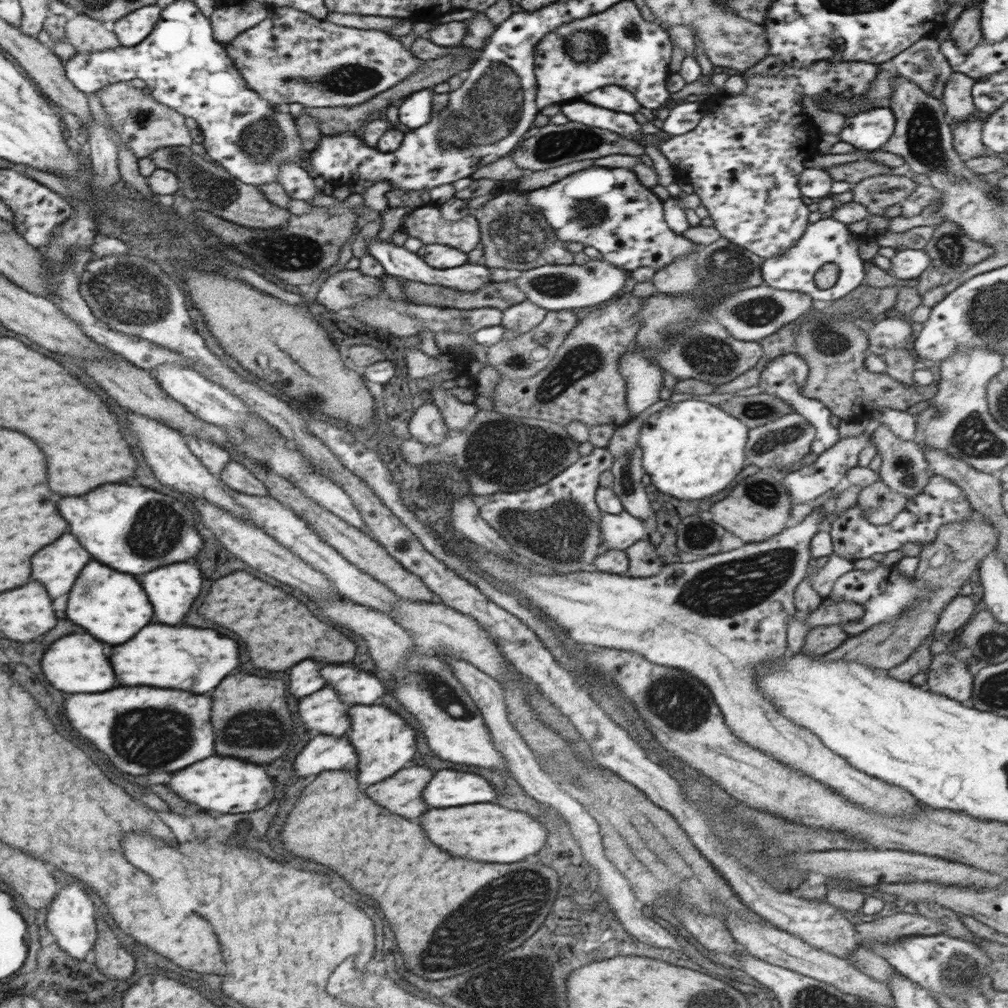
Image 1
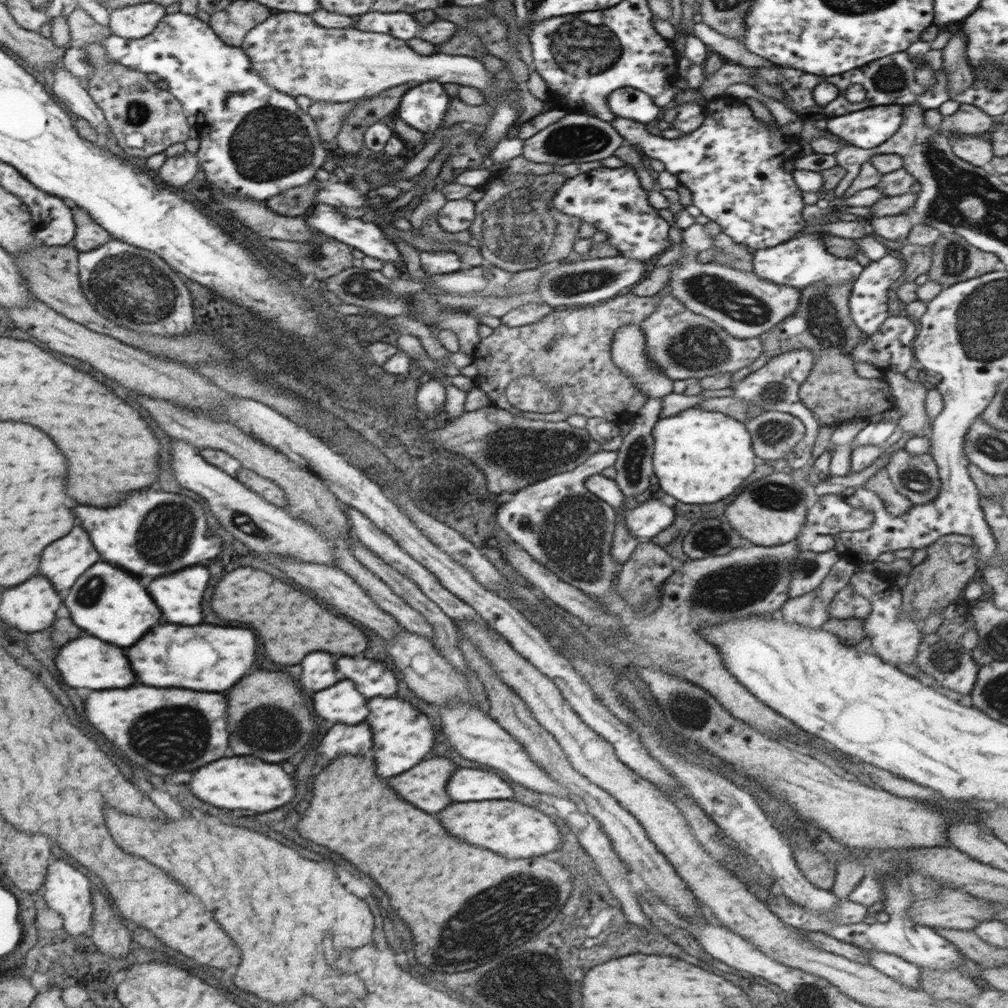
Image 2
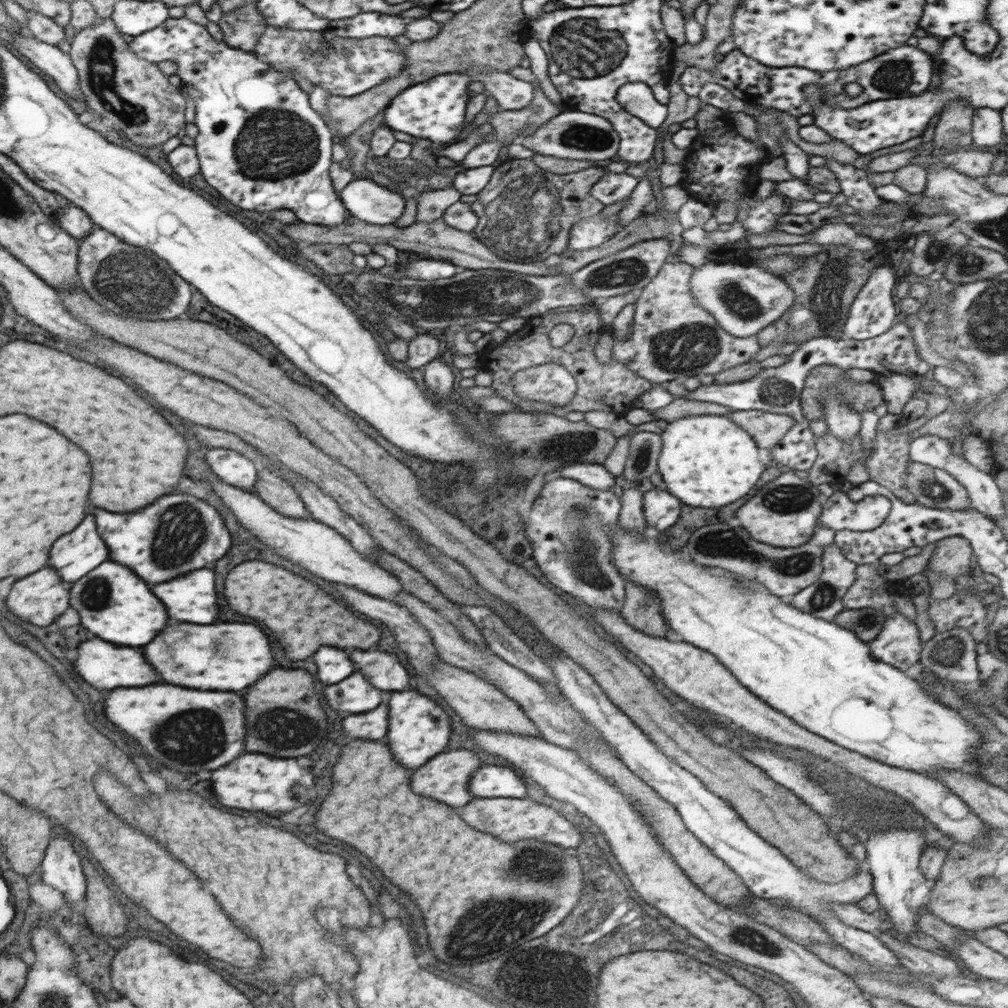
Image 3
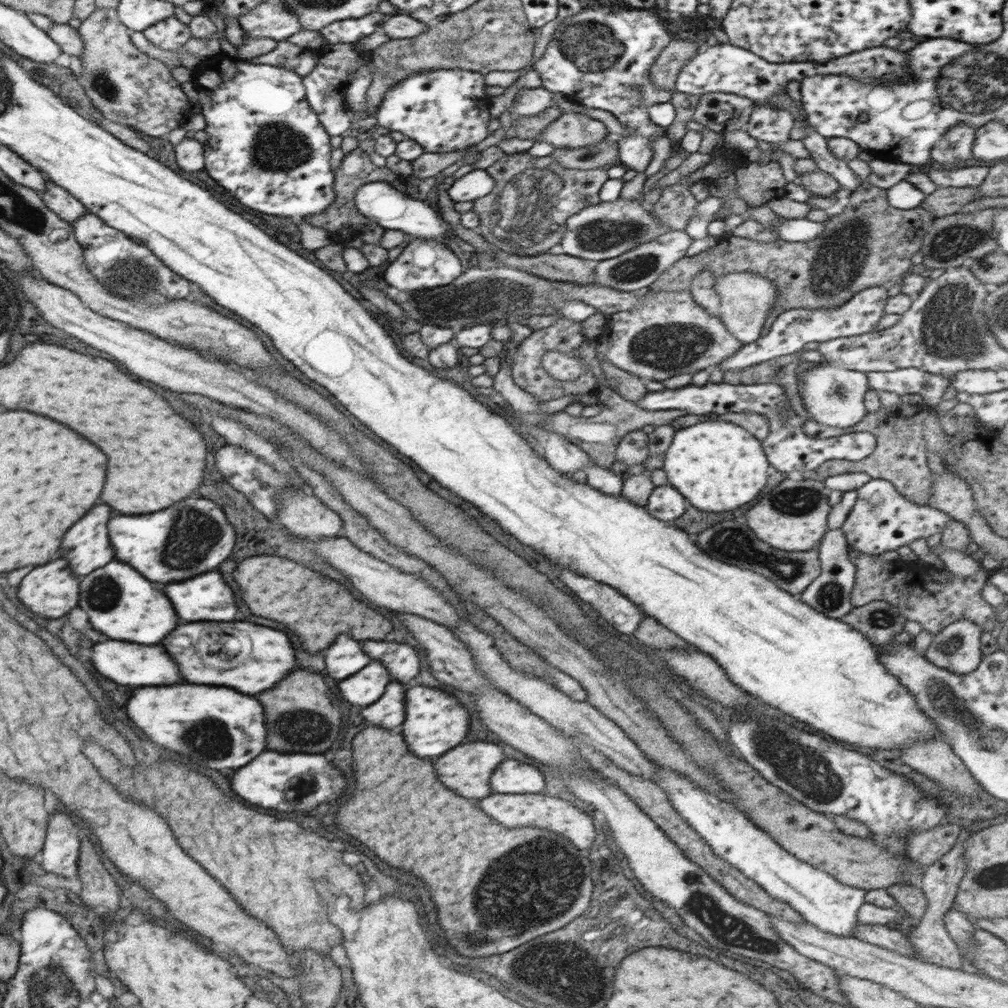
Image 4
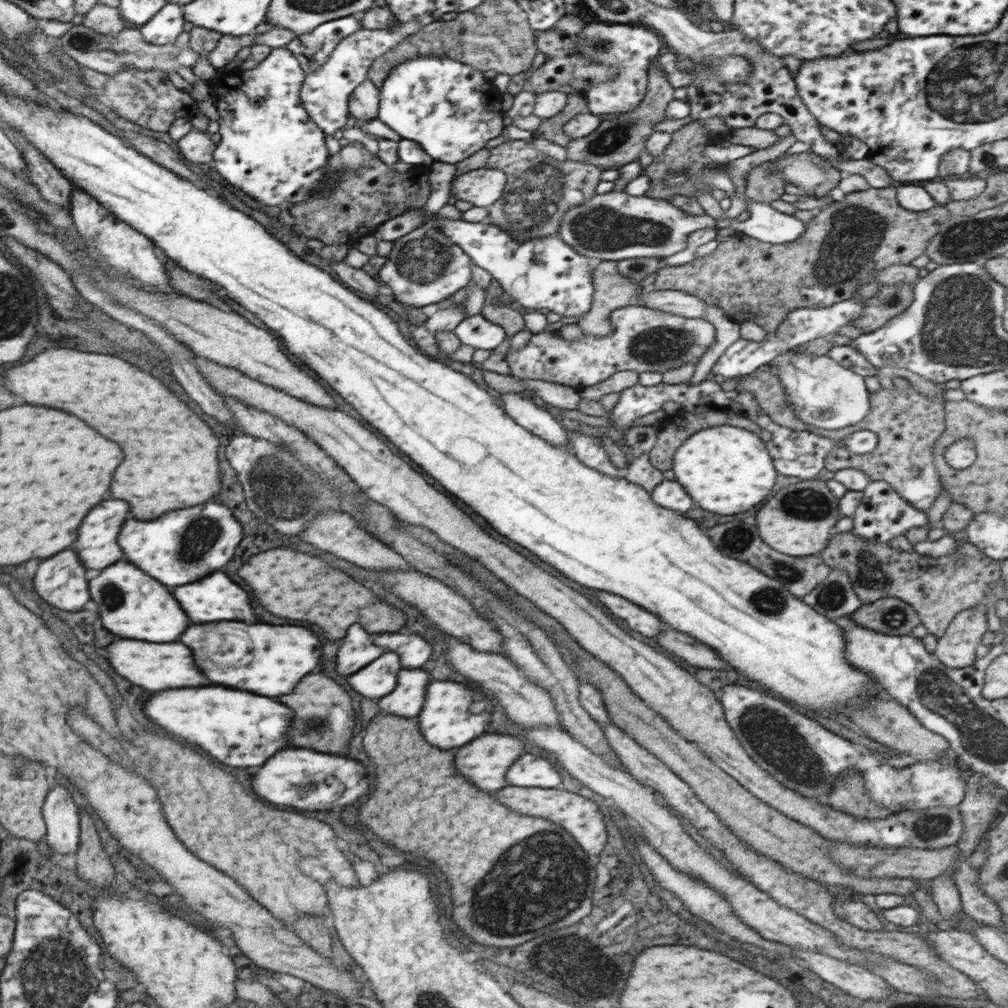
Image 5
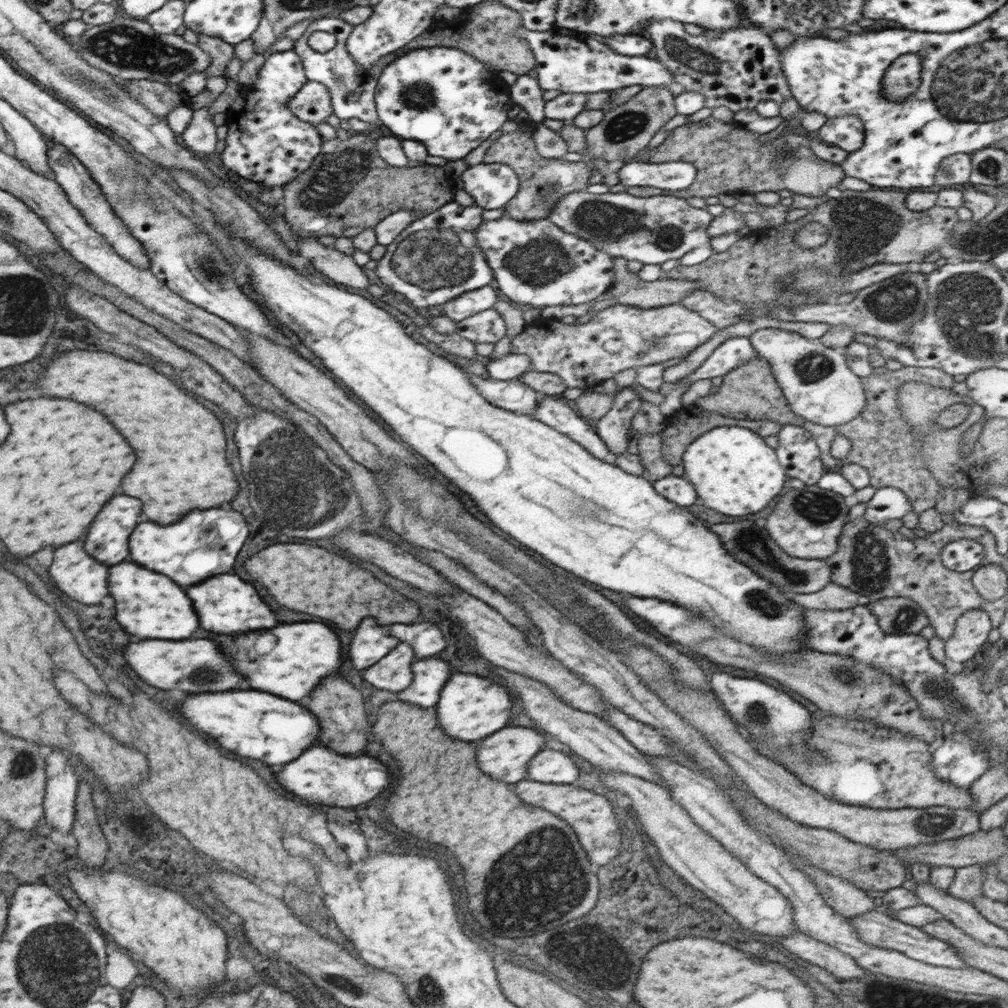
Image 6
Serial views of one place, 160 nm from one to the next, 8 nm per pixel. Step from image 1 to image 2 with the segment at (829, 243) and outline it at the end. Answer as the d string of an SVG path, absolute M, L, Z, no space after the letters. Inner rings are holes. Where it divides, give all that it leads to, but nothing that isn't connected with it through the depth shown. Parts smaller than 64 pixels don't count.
M824 232L804 234L800 238L788 240L779 246L754 252L753 271L764 280L800 290L814 283L824 283L828 287L834 287L856 281L864 267L856 260L836 258L829 254L822 242L824 234Z

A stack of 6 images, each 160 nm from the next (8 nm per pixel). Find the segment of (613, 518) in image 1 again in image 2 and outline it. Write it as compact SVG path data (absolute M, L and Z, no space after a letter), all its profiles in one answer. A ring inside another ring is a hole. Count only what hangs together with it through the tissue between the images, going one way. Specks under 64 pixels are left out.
M648 500L619 517L623 517L632 536L644 541L668 528L674 520L674 512L672 506L662 500Z

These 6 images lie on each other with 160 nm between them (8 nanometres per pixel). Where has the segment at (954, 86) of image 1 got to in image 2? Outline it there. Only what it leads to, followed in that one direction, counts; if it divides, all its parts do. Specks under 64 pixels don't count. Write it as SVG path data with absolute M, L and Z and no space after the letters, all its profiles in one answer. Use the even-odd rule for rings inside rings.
M960 104L954 114L942 117L937 127L945 133L955 132L978 136L991 132L995 125L992 116L974 105Z

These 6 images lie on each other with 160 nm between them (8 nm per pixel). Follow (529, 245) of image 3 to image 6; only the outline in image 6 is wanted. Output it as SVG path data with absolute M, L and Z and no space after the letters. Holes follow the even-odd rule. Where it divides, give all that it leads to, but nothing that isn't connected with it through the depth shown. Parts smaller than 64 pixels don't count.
M530 123L519 124L519 128L512 133L498 133L497 139L492 146L489 146L483 158L484 164L506 164L519 176L518 192L503 208L506 217L528 223L548 219L550 211L556 207L556 203L561 198L570 192L587 189L590 185L588 180L593 175L585 159L579 162L568 162L563 158L548 159L540 156L535 147L533 134L534 130Z

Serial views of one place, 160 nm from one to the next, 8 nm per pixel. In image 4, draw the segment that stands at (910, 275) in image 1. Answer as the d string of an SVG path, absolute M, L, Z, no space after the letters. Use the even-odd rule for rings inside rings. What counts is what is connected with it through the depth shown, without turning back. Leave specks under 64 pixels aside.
M887 285L874 286L859 291L846 304L836 308L792 309L776 317L770 332L760 337L755 342L740 346L740 350L732 353L732 356L724 359L718 368L723 372L737 371L748 368L774 358L797 353L805 344L810 342L822 343L835 338L852 337L868 334L874 330L874 326L885 315L885 306L889 298Z

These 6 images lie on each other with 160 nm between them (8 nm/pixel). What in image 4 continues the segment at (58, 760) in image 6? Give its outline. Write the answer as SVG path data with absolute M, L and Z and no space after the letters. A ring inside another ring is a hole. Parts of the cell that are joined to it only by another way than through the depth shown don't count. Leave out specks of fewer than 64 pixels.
M54 810L50 825L47 827L46 844L39 854L42 868L52 874L74 878L78 874L78 828L62 812Z

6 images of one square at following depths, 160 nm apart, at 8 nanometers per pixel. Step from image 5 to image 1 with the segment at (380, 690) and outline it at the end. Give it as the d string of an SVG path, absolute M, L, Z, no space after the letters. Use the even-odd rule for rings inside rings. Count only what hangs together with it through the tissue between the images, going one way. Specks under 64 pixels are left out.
M328 687L300 700L297 711L307 730L318 730L320 734L330 736L343 736L349 729L347 708L350 706L340 701L336 691Z

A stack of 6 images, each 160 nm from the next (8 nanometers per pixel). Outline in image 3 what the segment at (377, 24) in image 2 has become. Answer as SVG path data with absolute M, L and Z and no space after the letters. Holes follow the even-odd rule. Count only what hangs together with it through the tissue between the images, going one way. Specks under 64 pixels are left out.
M362 12L352 18L329 20L327 29L342 38L363 39L373 36L395 38L405 34L410 19L380 12Z

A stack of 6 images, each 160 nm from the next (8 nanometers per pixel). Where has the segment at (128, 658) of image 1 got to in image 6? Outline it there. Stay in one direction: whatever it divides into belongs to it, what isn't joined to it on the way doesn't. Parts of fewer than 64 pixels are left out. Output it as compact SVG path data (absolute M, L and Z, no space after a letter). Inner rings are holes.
M320 622L286 624L250 634L206 632L206 638L212 638L220 642L220 646L224 646L224 652L230 658L232 666L250 682L252 688L262 688L262 692L270 692L288 700L306 698L314 690L318 680L322 680L330 672L336 672L342 664L338 636Z

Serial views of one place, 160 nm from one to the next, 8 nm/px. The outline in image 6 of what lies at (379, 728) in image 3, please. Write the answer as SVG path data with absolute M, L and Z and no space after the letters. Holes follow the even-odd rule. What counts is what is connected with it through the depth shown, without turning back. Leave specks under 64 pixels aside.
M437 656L415 660L411 664L412 682L408 689L394 694L396 700L434 707L440 700L444 683L451 677L449 664Z

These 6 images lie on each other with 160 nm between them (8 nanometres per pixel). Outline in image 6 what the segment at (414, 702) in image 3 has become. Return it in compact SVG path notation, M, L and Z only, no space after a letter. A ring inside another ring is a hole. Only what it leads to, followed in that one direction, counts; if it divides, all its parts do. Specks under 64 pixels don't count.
M454 673L444 683L440 700L434 707L438 715L437 726L450 738L477 743L506 727L512 706L508 691L500 684L478 675Z

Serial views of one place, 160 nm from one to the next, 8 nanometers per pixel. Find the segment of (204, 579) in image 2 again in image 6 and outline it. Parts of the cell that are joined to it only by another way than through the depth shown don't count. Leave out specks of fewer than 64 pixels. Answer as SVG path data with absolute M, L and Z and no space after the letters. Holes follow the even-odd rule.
M218 574L216 578L208 578L200 586L192 586L188 590L192 598L196 598L196 614L200 618L200 624L204 630L212 632L224 632L224 634L238 634L238 632L250 632L250 630L262 630L276 626L276 616L268 606L264 606L262 598L258 596L256 588L252 584L246 584L234 574Z

